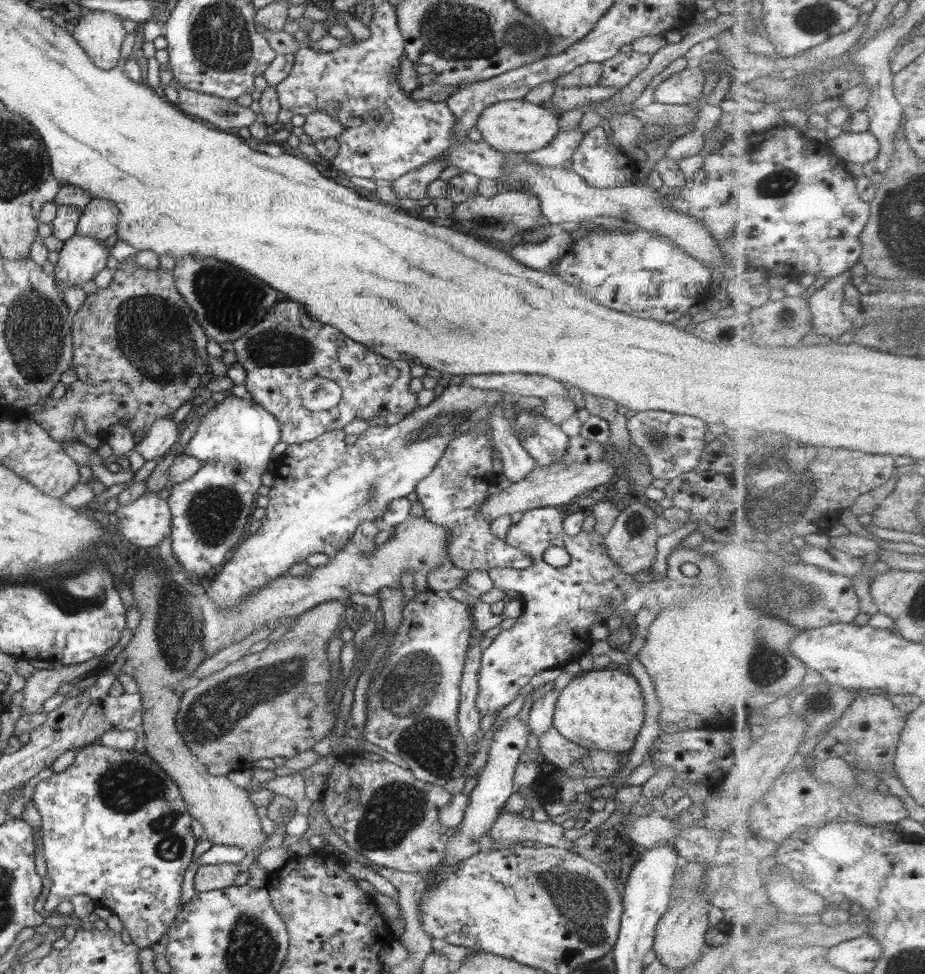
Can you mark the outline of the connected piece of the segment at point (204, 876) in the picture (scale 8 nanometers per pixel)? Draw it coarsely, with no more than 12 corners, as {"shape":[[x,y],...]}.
{"shape":[[203,864],[193,885],[197,892],[232,886],[238,864]]}

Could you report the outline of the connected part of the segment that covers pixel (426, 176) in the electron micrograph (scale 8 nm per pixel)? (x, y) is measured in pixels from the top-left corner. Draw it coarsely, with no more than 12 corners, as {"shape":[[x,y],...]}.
{"shape":[[434,160],[393,180],[397,200],[426,197],[446,162]]}

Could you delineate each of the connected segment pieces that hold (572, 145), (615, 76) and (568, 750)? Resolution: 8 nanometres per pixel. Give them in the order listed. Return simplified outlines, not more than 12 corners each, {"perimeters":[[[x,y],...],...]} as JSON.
{"perimeters":[[[560,130],[548,146],[524,153],[538,167],[563,167],[584,135]],[[620,52],[602,63],[598,85],[622,89],[650,55]],[[554,727],[538,742],[544,760],[568,768],[589,755]]]}

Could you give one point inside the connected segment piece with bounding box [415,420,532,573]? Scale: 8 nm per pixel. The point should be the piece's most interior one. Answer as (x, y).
(457, 487)

